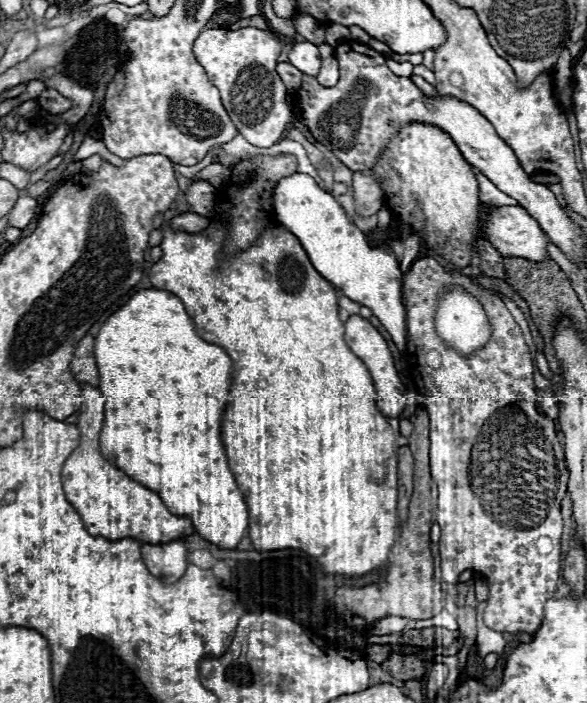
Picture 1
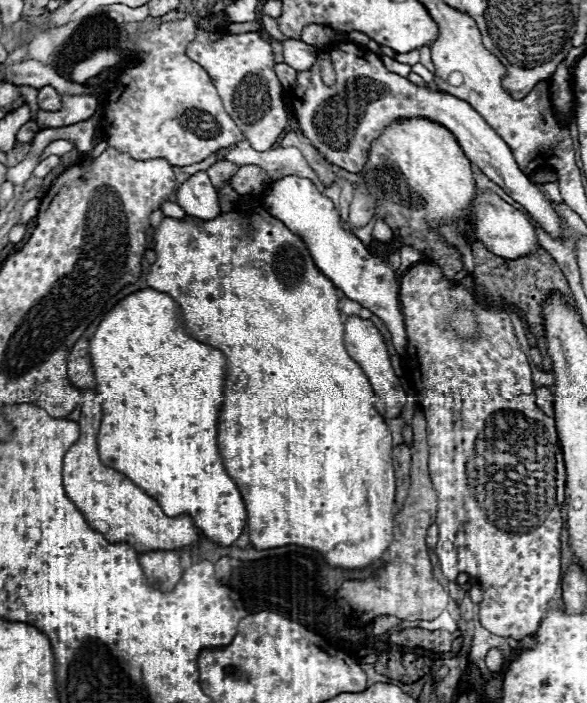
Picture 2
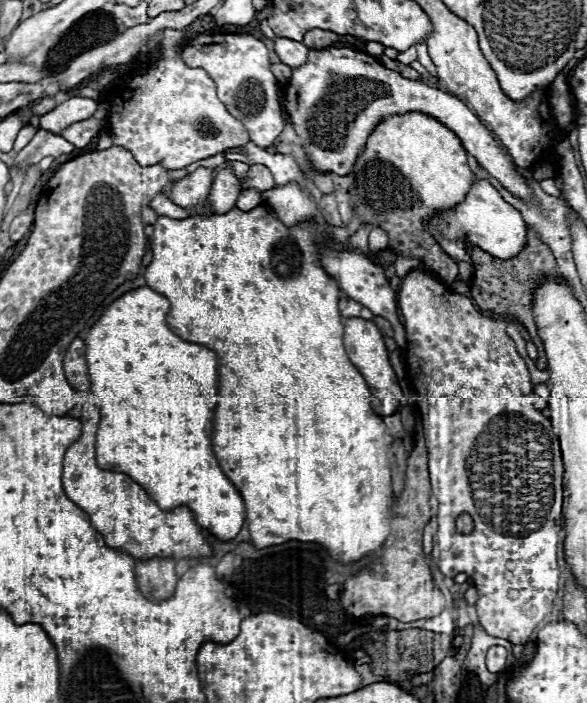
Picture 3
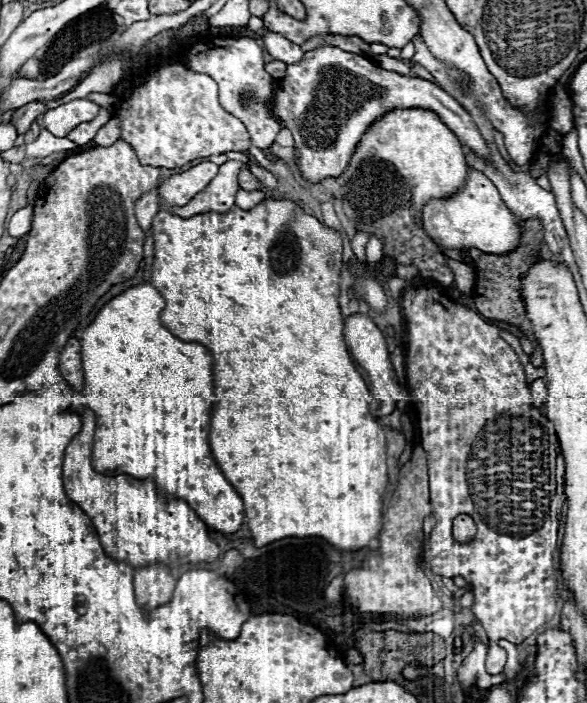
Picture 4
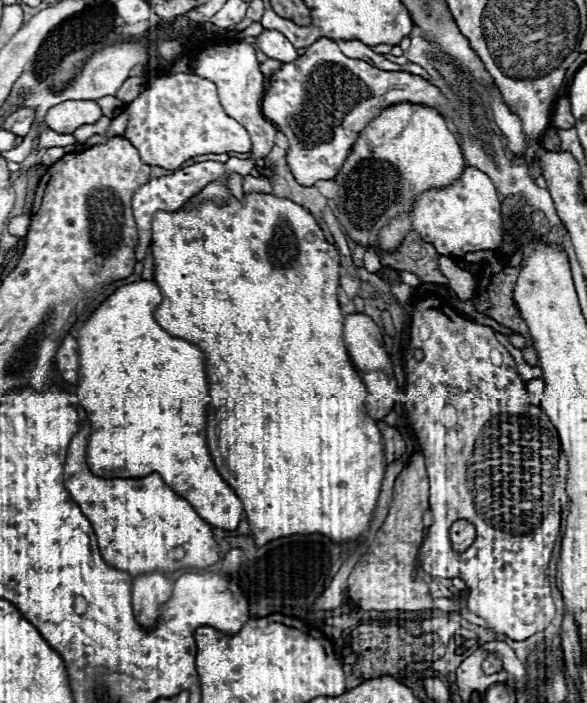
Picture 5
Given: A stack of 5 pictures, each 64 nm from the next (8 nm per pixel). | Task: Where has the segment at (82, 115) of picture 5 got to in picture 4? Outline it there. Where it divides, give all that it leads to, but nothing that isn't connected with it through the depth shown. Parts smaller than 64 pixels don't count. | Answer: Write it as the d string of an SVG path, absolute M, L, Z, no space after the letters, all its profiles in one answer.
M86 98L70 100L66 104L60 104L48 110L42 116L42 124L54 136L68 136L68 132L74 130L78 124L94 120L98 116L98 110L100 106L96 106L92 100L86 100Z

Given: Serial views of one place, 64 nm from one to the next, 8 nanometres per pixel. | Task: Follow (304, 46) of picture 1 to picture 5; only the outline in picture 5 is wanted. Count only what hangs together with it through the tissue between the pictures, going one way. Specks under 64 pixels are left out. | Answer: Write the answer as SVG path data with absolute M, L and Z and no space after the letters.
M264 30L262 34L258 34L256 44L268 58L274 58L280 62L292 62L298 58L296 48L276 30Z

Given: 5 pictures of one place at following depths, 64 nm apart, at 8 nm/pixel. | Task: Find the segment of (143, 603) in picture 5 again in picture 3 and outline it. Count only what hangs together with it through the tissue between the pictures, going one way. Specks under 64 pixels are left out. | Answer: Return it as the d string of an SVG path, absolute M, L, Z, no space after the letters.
M168 558L136 562L136 582L146 598L154 600L170 598L178 582L178 576L174 572L174 562Z

